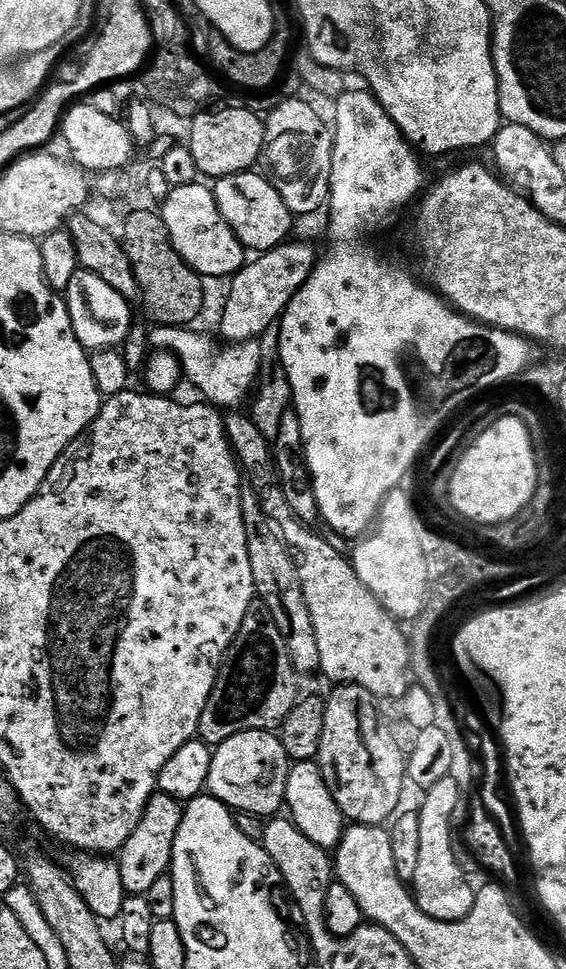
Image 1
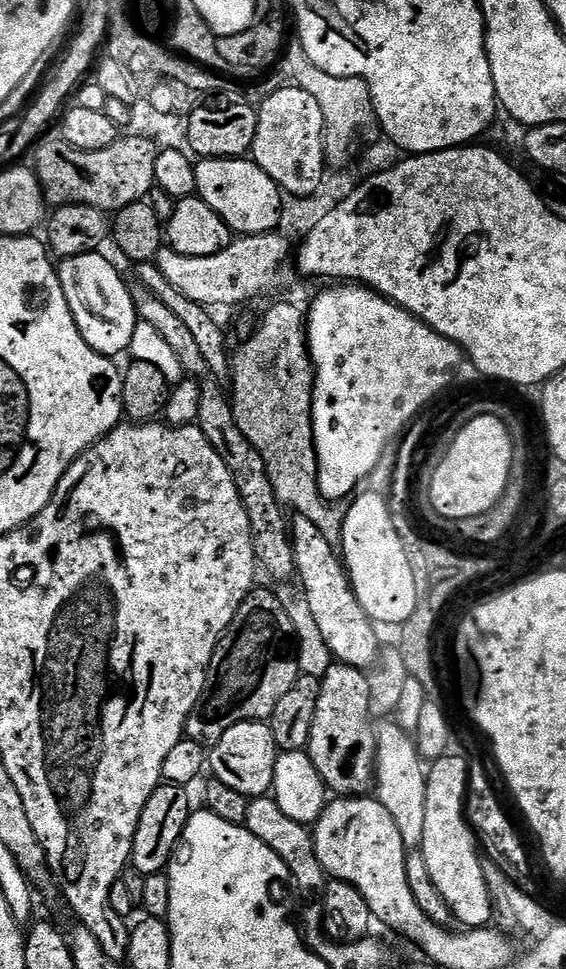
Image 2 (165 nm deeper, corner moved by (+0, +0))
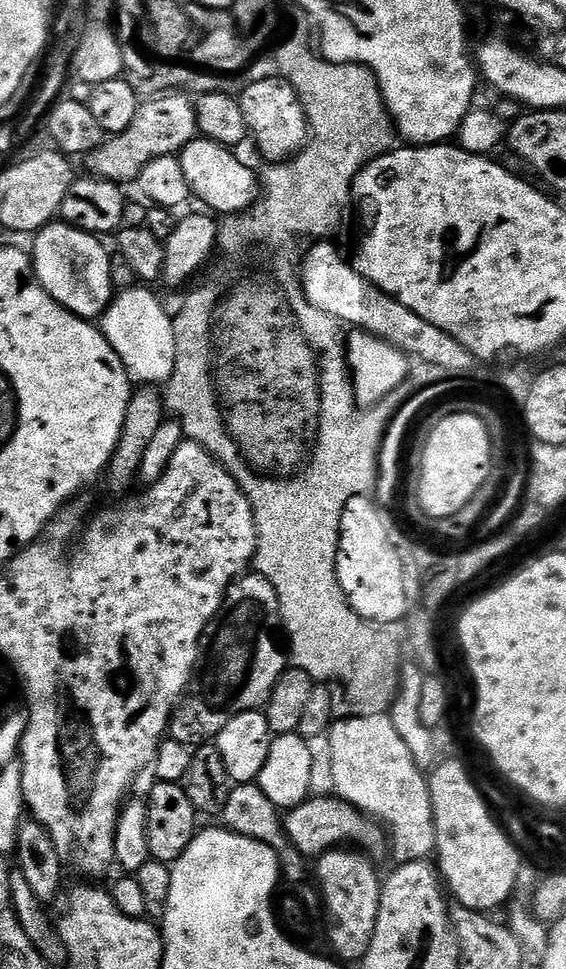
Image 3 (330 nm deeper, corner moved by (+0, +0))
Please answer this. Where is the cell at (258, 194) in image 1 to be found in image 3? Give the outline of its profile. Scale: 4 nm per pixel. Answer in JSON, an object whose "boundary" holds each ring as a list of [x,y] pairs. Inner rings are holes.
{"boundary":[[[203,138],[191,140],[178,153],[193,197],[197,201],[200,199],[205,204],[201,205],[213,213],[234,216],[237,212],[251,208],[262,195],[261,177],[257,173],[255,176],[236,154],[233,149],[224,148],[218,142]]]}

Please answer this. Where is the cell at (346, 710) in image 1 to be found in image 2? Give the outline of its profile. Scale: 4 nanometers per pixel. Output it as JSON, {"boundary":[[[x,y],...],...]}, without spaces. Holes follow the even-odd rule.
{"boundary":[[[333,663],[320,681],[318,710],[314,710],[314,726],[310,726],[310,742],[306,751],[323,778],[325,788],[337,797],[363,796],[373,787],[376,730],[370,706],[371,684],[368,676],[349,664]]]}

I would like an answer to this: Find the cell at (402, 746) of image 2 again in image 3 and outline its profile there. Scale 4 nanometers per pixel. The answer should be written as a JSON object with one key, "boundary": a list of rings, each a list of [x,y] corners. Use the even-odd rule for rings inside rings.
{"boundary":[[[378,713],[337,719],[326,733],[327,740],[335,795],[383,825],[397,865],[428,860],[436,850],[428,776],[415,765],[391,715]]]}

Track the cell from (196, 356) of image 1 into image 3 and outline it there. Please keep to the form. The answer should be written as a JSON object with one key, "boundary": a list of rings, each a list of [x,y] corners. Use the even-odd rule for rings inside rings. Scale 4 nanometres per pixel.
{"boundary":[[[148,286],[123,289],[113,299],[102,317],[102,331],[118,354],[128,378],[136,386],[164,386],[174,374],[176,339],[173,317]]]}

